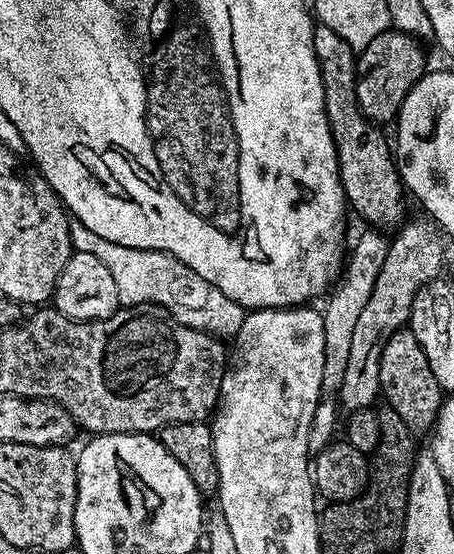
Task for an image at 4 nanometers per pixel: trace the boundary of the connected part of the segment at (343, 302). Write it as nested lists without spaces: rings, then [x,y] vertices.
[[[367,229],[367,232],[356,241],[355,248],[352,251],[350,248],[349,254],[346,256],[345,266],[341,272],[341,282],[338,284],[338,287],[340,286],[339,292],[335,295],[335,316],[329,319],[329,326],[325,333],[327,356],[325,357],[325,373],[323,374],[324,392],[338,392],[345,373],[345,365],[349,365],[349,348],[353,342],[353,329],[357,326],[357,317],[361,314],[361,309],[365,309],[365,304],[369,302],[369,293],[373,293],[373,285],[377,281],[377,273],[381,273],[381,265],[385,265],[389,239],[388,236],[383,235],[386,234],[382,230]]]

